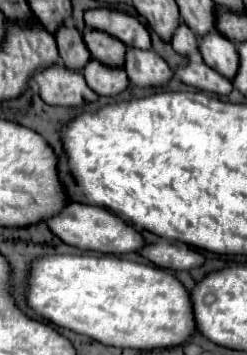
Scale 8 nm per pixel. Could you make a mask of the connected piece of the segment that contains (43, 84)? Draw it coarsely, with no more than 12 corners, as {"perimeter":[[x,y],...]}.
{"perimeter":[[61,61],[35,73],[49,105],[95,101],[85,77]]}

